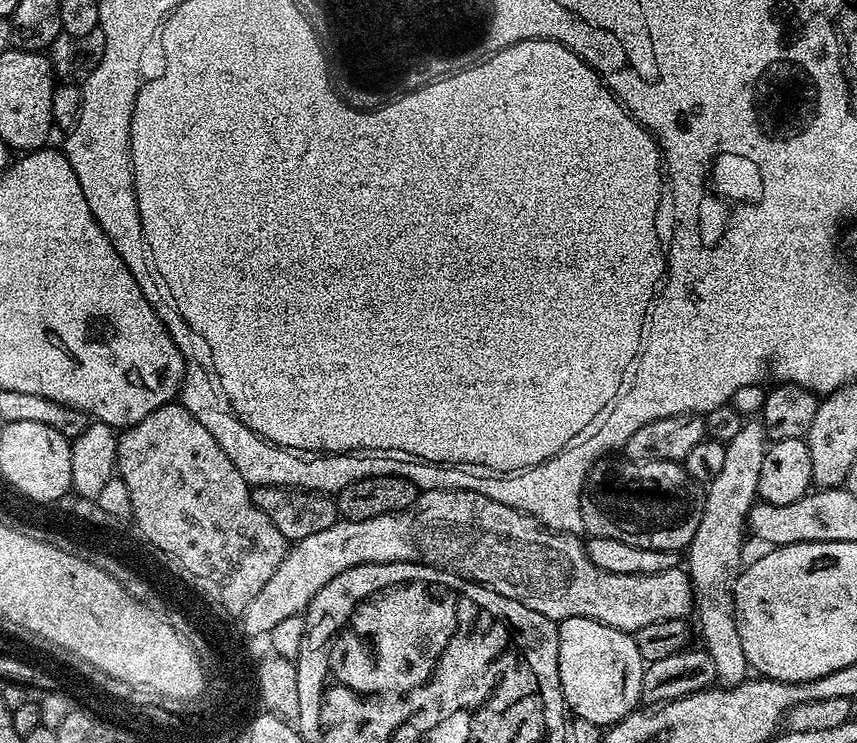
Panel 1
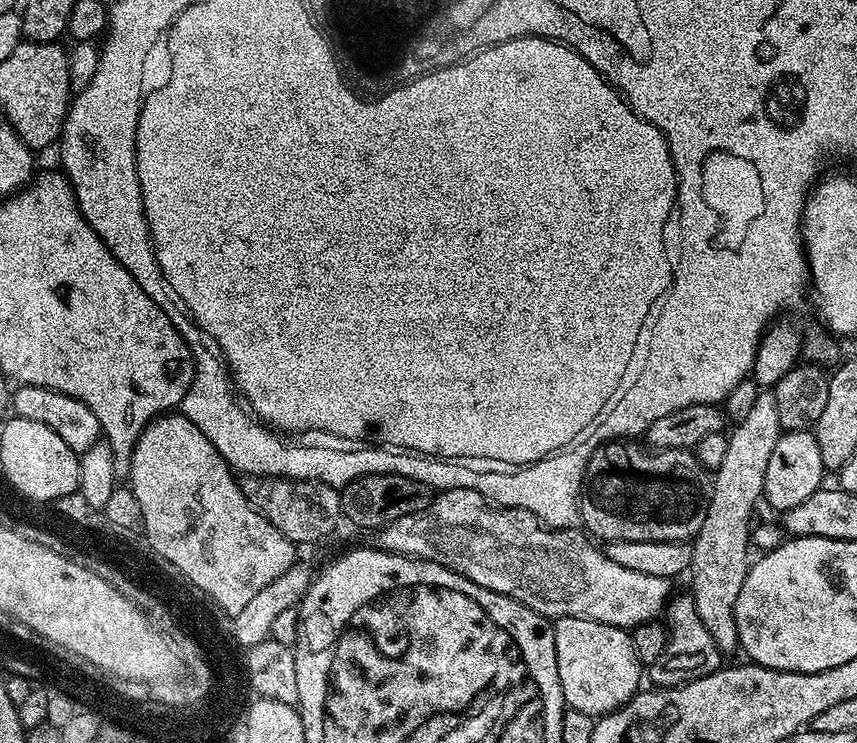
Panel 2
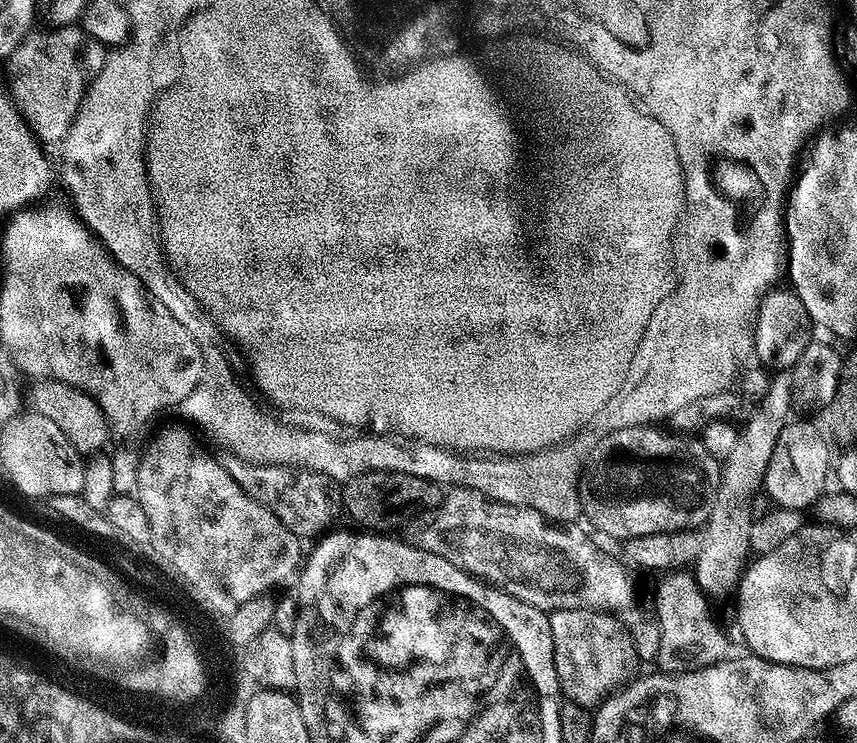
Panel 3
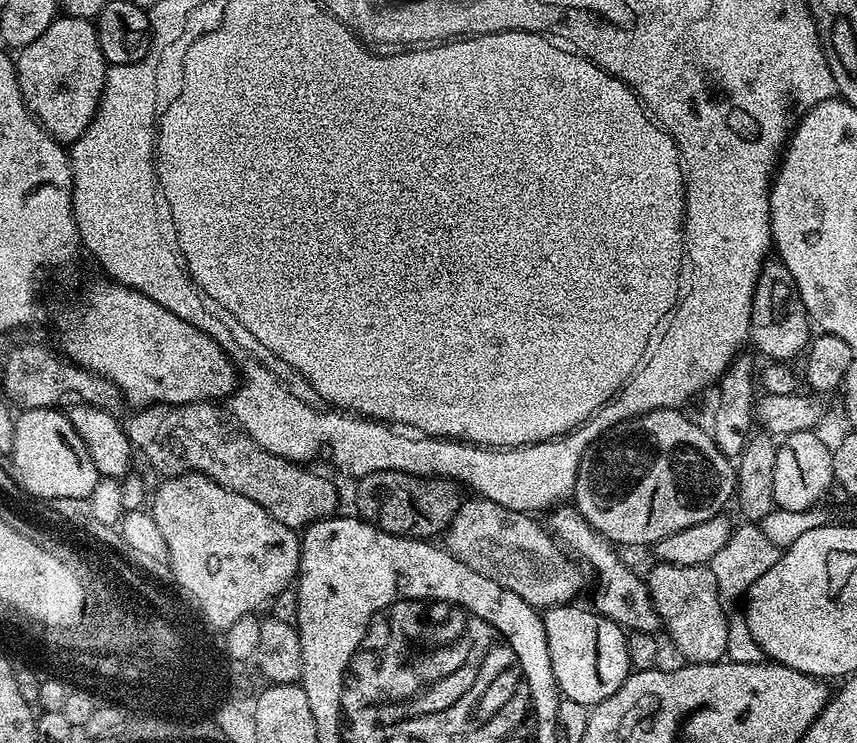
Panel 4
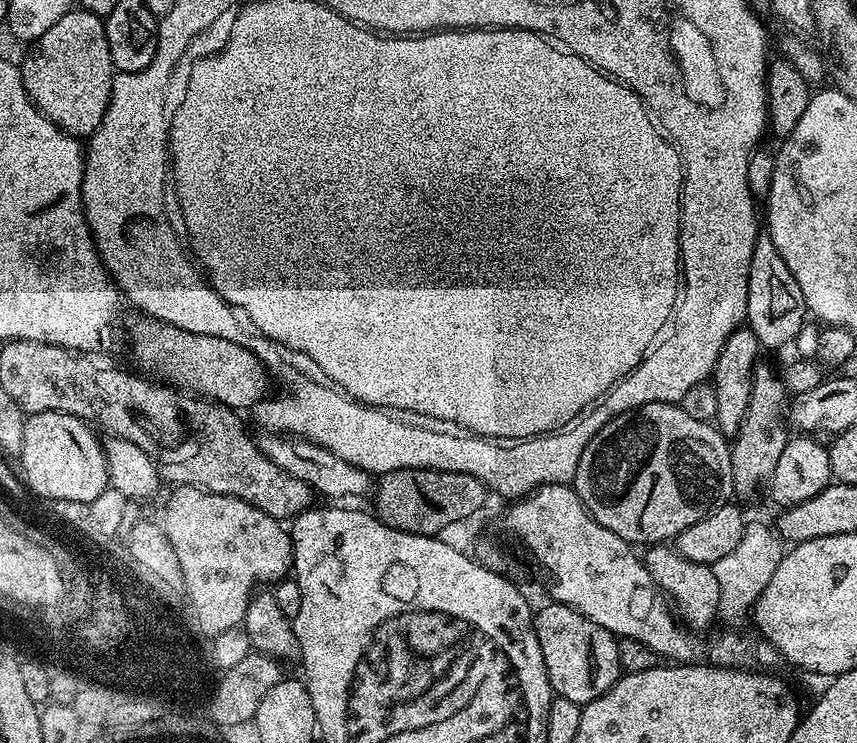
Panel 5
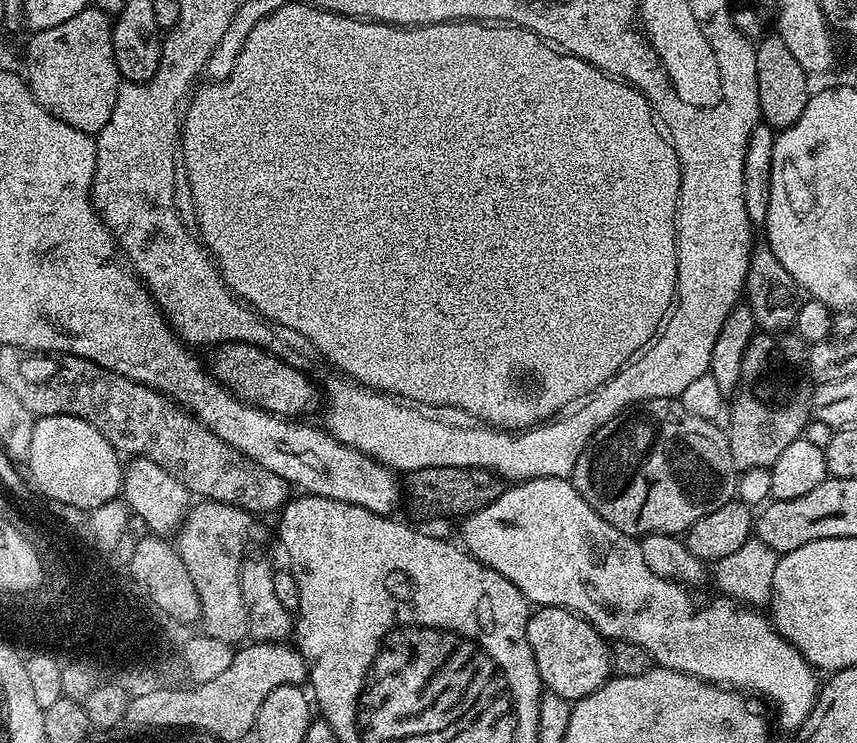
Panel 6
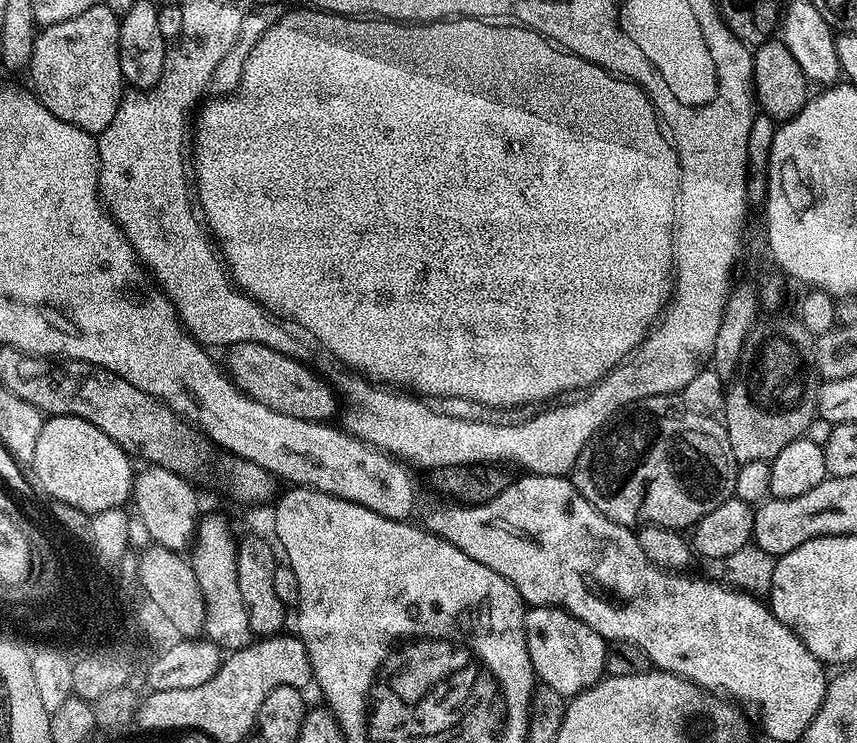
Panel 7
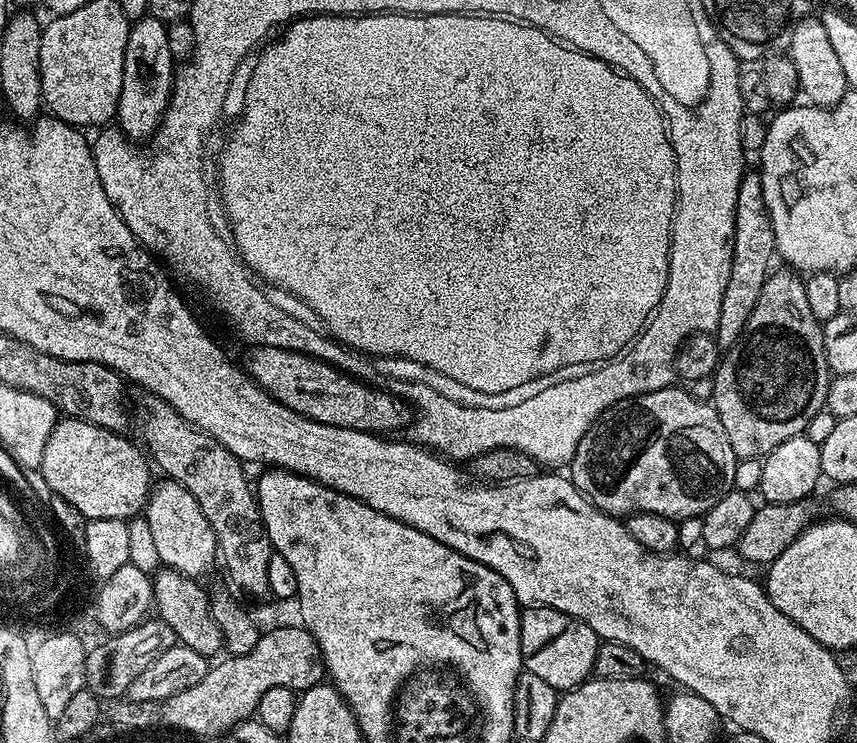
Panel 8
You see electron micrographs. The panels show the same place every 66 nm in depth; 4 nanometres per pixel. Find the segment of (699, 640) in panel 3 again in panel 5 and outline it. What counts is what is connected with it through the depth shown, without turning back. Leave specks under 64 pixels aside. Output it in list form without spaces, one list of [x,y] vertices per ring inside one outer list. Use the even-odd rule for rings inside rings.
[[[667,543],[653,544],[645,552],[648,553],[643,553],[642,559],[646,570],[660,591],[670,598],[677,617],[692,630],[710,627],[719,610],[718,581],[714,578],[712,565],[690,562],[690,558],[682,558],[678,549]]]

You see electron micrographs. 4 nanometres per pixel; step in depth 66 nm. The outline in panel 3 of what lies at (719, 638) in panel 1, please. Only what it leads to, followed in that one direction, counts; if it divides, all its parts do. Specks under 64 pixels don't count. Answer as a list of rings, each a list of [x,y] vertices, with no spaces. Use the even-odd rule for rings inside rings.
[[[776,374],[771,377],[769,392],[764,400],[761,400],[753,414],[748,420],[748,425],[740,428],[740,437],[738,438],[738,446],[730,454],[730,458],[722,461],[720,470],[720,489],[718,490],[718,498],[714,498],[714,510],[710,510],[710,518],[707,524],[703,525],[704,545],[702,546],[702,554],[698,554],[694,565],[694,575],[701,589],[708,593],[709,597],[724,596],[733,591],[740,581],[740,577],[744,570],[742,564],[746,554],[749,555],[750,549],[750,530],[754,519],[752,513],[752,499],[759,493],[764,486],[764,475],[766,474],[766,466],[770,466],[770,454],[774,454],[774,442],[778,442],[778,434],[782,434],[784,425],[789,423],[790,415],[788,411],[794,403],[794,391],[791,375]]]

